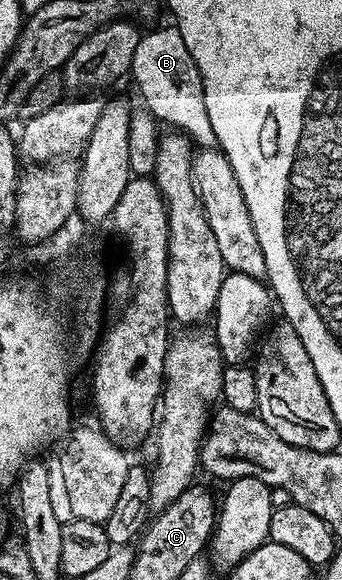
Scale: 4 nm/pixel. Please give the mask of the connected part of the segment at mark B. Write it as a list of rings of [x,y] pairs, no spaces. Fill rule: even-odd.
[[[168,26],[149,33],[146,31],[133,54],[130,73],[144,100],[144,107],[158,121],[165,121],[171,124],[170,127],[189,135],[200,149],[218,147],[205,109],[203,79],[178,28]]]

